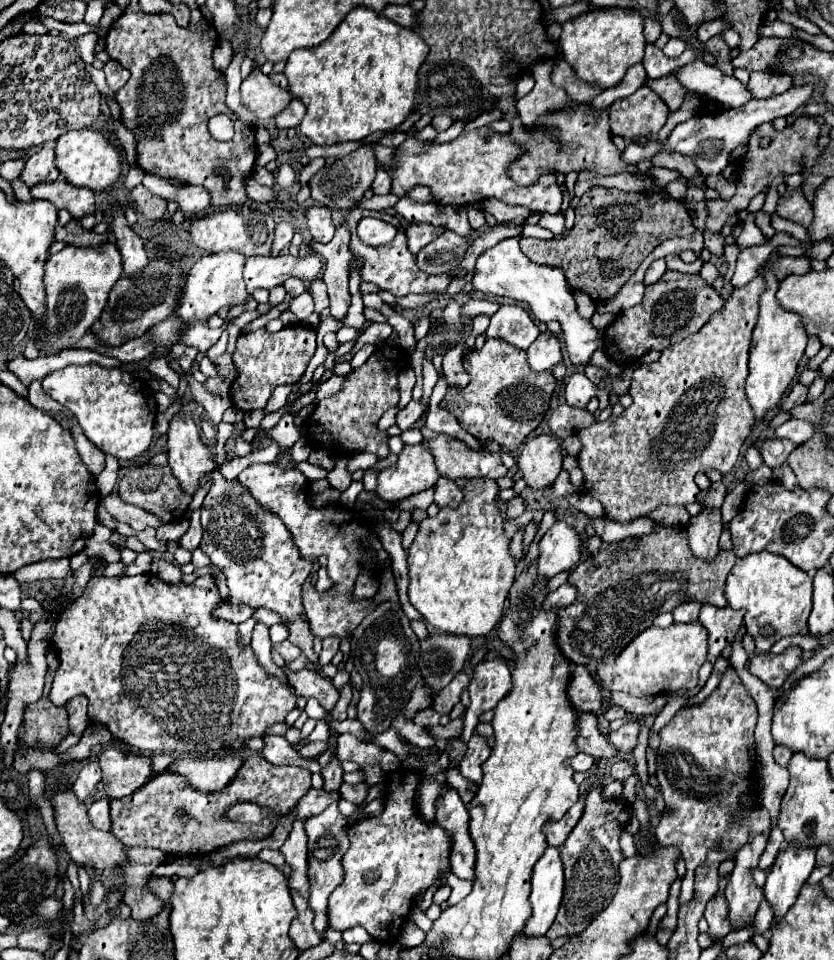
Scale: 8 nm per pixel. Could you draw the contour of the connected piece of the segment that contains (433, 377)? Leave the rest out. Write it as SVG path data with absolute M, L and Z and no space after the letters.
M425 358L425 364L423 364L423 398L429 398L431 396L431 390L437 384L437 380L439 380L437 370L433 368L431 360Z

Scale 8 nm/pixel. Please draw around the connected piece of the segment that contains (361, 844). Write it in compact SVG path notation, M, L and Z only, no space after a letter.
M399 768L395 772L387 774L387 788L385 788L385 808L379 816L373 818L361 818L353 826L349 826L347 834L351 840L351 846L347 854L343 856L343 868L345 878L331 892L329 896L329 922L333 930L347 930L351 926L363 926L373 940L387 944L387 940L395 940L399 934L399 922L407 920L415 896L423 894L431 886L443 886L447 880L449 868L449 854L451 854L451 836L447 830L443 830L437 822L425 822L423 816L417 812L415 806L415 790L417 790L417 772L409 768Z

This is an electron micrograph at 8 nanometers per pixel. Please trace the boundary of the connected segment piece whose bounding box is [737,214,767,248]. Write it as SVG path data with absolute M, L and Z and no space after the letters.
M747 214L747 218L743 220L743 230L741 230L739 238L737 238L739 248L749 248L753 244L765 244L767 242L763 238L763 232L759 230L759 226L753 220L755 220L755 214Z

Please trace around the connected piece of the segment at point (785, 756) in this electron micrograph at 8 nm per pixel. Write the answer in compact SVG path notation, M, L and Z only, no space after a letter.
M775 746L775 750L773 750L775 761L783 767L788 766L791 756L793 756L793 752L789 748L785 748L785 746Z

